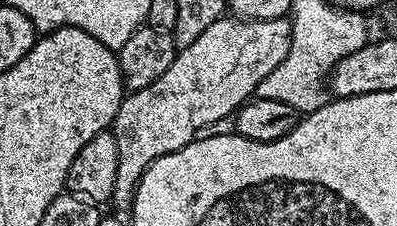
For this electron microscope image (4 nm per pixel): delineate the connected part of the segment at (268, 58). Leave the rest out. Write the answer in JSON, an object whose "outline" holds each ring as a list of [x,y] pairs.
{"outline":[[[287,17],[218,19],[193,45],[176,54],[173,65],[153,85],[130,92],[117,109],[113,124],[117,137],[117,182],[113,185],[111,203],[130,208],[137,185],[153,161],[189,145],[209,125],[231,119],[255,95],[257,85],[285,61],[292,30],[292,20]]]}

